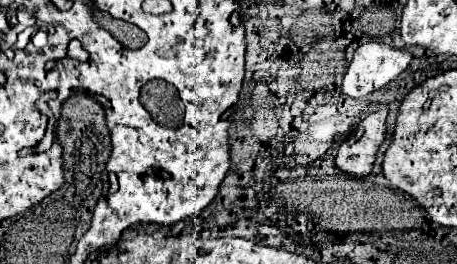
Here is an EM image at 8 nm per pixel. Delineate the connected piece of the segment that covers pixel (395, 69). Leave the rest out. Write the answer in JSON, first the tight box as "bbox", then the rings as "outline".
{"bbox":[342,41,412,97],"outline":[[[378,41],[360,45],[342,79],[342,93],[348,97],[366,97],[396,79],[410,61],[412,55],[408,51],[400,51]]]}

